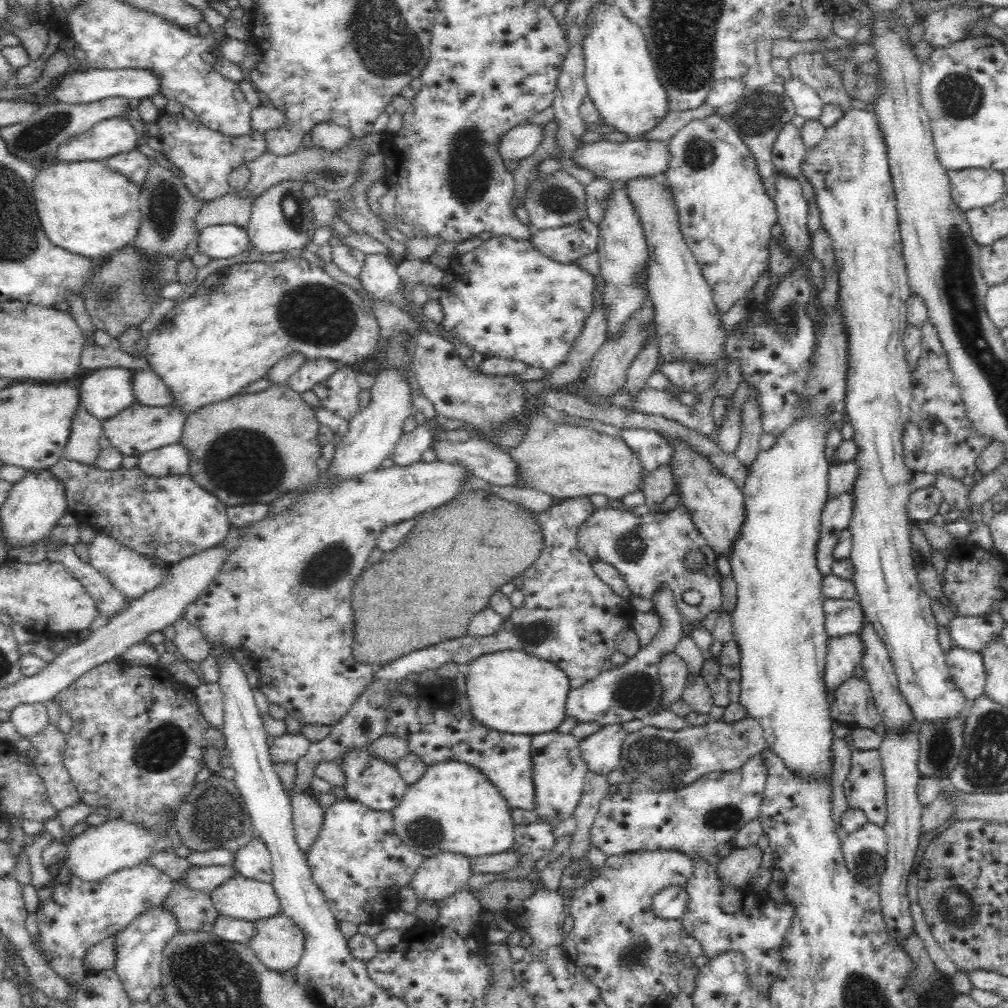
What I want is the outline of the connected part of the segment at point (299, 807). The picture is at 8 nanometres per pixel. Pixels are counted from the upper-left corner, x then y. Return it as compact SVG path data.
M307 793L293 794L289 800L292 807L292 824L296 843L308 856L310 845L314 844L322 828L325 809Z

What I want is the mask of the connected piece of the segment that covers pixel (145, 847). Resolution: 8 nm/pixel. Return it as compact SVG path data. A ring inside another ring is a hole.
M122 819L94 820L87 830L71 838L64 862L71 875L89 883L96 883L109 874L145 863L145 859L158 850L167 849L166 835L160 837L150 829Z

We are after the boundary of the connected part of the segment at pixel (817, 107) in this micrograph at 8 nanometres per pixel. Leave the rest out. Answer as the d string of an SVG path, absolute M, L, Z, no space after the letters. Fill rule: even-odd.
M792 76L792 78L783 82L782 87L784 87L786 95L792 99L795 114L812 120L818 119L818 116L822 114L825 104L822 103L817 92L807 84L804 84L799 78Z

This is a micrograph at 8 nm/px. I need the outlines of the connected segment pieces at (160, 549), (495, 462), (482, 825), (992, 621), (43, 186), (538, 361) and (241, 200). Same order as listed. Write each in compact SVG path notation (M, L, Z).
M65 456L47 469L54 479L64 485L67 512L74 517L77 524L88 524L97 533L111 536L130 550L157 557L170 565L204 548L220 544L231 528L227 518L227 505L196 484L188 475L150 477L144 475L138 467L98 469L83 462L68 460Z
M472 436L466 442L457 443L443 439L434 448L439 461L462 465L469 474L490 484L524 488L518 479L516 463L489 439Z
M459 761L430 765L415 784L408 785L402 801L390 810L394 832L425 858L453 852L468 858L499 854L514 844L510 807L492 782L476 768Z
M999 611L982 616L960 616L958 614L948 623L948 634L954 646L980 651L992 636L1000 634L1006 621L1002 621Z
M105 159L45 161L34 180L35 207L52 244L88 259L112 255L136 239L141 222L139 192L137 184L110 168Z
M493 235L475 250L455 256L444 269L444 278L438 287L441 293L438 302L444 313L440 325L484 356L520 360L543 371L552 370L568 358L568 350L593 312L595 276L581 267L578 262L558 263L543 256L528 240Z
M232 192L219 199L208 201L195 218L198 234L203 228L214 224L235 224L247 228L250 220L252 197L238 197Z

